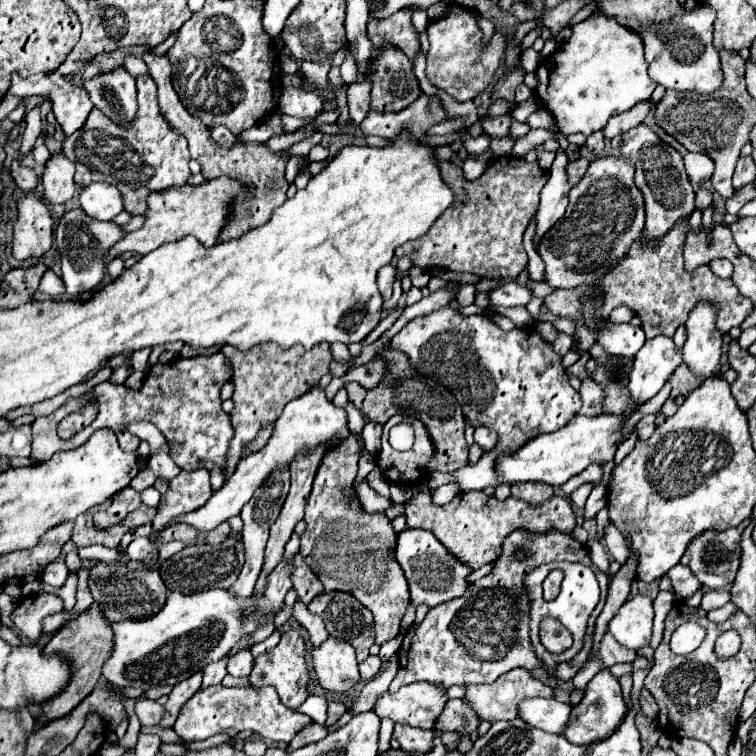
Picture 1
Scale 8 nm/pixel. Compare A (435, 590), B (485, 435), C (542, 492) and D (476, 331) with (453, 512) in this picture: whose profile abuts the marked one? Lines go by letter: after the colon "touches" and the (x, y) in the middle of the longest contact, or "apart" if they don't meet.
A: touches (442, 545)
B: apart
C: touches (528, 503)
D: touches (471, 489)

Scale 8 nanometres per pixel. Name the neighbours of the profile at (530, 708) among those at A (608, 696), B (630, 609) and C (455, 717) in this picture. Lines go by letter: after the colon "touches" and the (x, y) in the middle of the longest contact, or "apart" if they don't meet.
A: touches (571, 722)
B: apart
C: apart

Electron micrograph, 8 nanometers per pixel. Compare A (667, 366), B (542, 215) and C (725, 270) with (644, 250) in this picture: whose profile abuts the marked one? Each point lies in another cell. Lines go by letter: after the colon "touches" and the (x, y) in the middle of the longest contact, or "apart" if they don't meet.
A: touches (659, 335)
B: apart
C: touches (715, 274)

